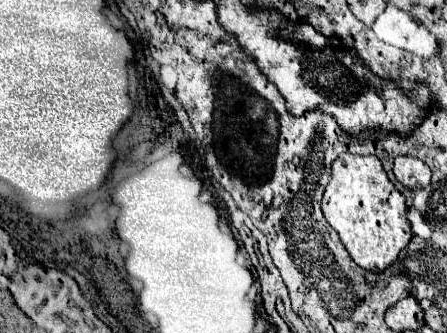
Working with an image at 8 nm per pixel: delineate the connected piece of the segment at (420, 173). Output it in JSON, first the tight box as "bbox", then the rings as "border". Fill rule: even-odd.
{"bbox":[394,156,430,190],"border":[[[398,156],[394,160],[394,176],[410,190],[418,190],[430,184],[430,168],[412,156]]]}

